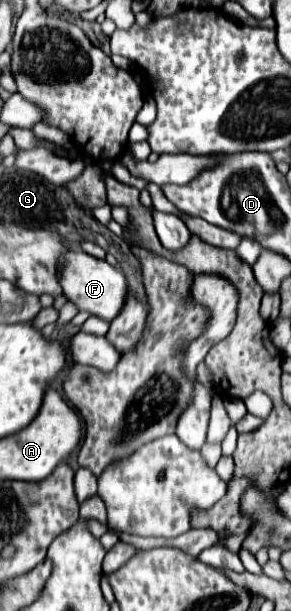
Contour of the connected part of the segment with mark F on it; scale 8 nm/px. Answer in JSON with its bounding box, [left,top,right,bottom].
[60,251,130,321]

